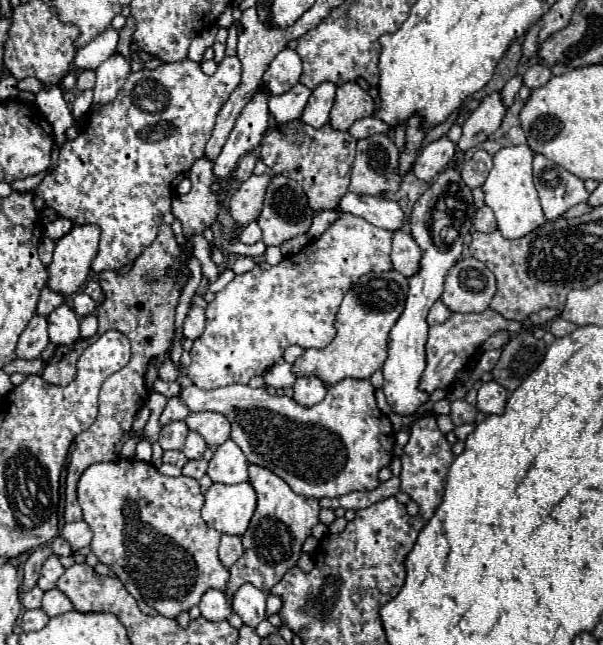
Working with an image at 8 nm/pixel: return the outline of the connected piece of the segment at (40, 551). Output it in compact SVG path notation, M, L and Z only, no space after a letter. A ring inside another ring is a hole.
M38 547L36 551L30 553L28 561L24 563L24 581L22 581L22 587L24 591L30 591L32 587L36 587L36 581L40 577L40 569L44 565L44 561L52 555L52 549L50 547Z

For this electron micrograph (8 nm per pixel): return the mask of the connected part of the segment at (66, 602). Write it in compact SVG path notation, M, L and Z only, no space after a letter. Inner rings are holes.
M52 589L52 591L46 591L44 593L44 599L42 599L42 611L48 615L48 617L56 617L56 615L64 615L68 611L72 611L72 603L70 599L58 591L58 589Z

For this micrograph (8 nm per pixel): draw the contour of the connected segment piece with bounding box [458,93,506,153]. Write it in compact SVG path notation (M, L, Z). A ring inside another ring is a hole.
M500 93L488 95L480 103L480 107L462 125L464 133L458 141L458 151L464 153L464 151L484 143L500 127L500 121L502 121L504 113L506 113L506 107L500 101Z

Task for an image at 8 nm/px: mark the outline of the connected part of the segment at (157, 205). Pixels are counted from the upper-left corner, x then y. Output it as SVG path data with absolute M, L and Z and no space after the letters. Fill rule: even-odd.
M224 57L218 71L210 77L202 73L200 63L190 59L130 73L114 101L90 111L84 133L60 147L56 169L46 173L34 193L40 195L60 217L72 219L74 225L96 223L102 229L100 251L92 261L92 271L100 273L106 269L122 269L156 239L162 215L170 209L172 193L176 193L176 185L188 177L194 161L204 155L204 145L214 129L216 115L230 93L238 87L240 73L242 65L238 57ZM108 159L116 159L118 165L106 163Z

